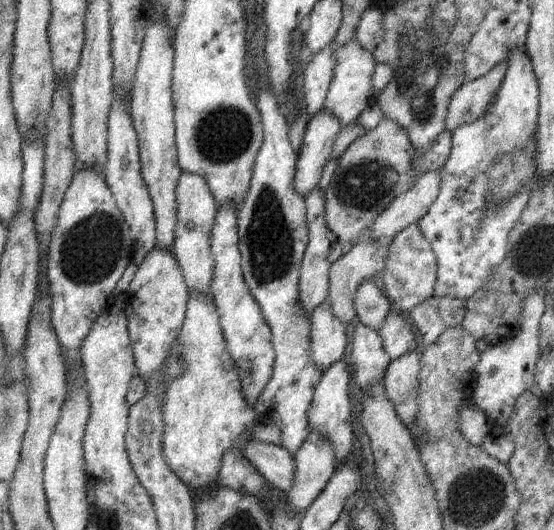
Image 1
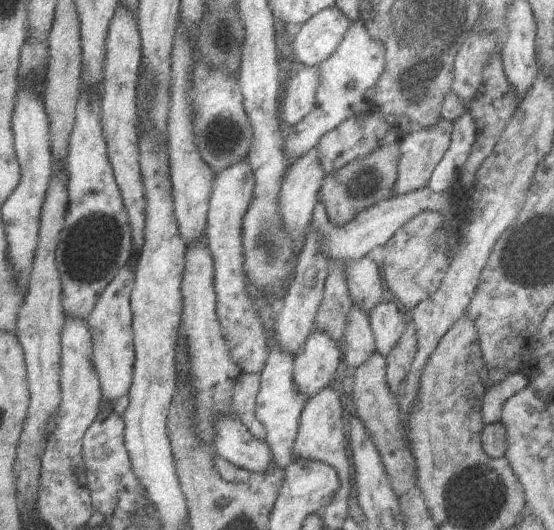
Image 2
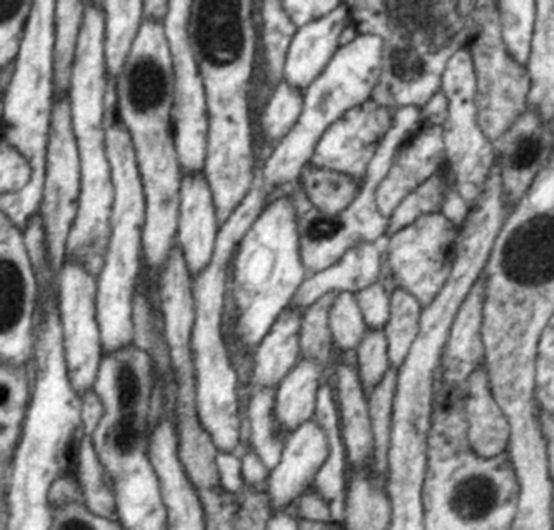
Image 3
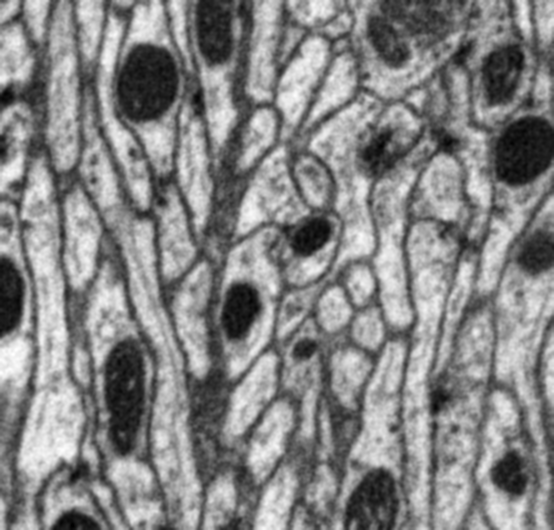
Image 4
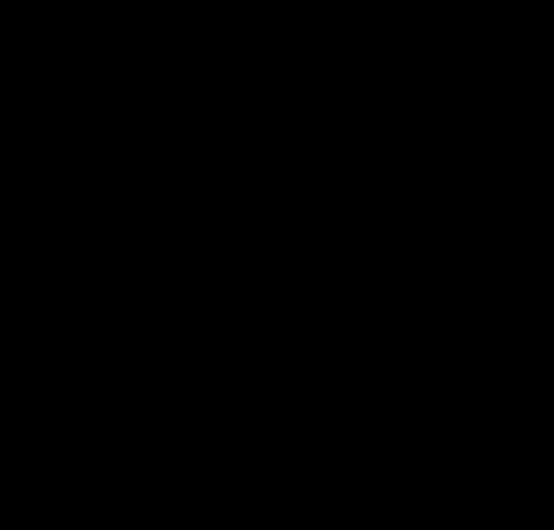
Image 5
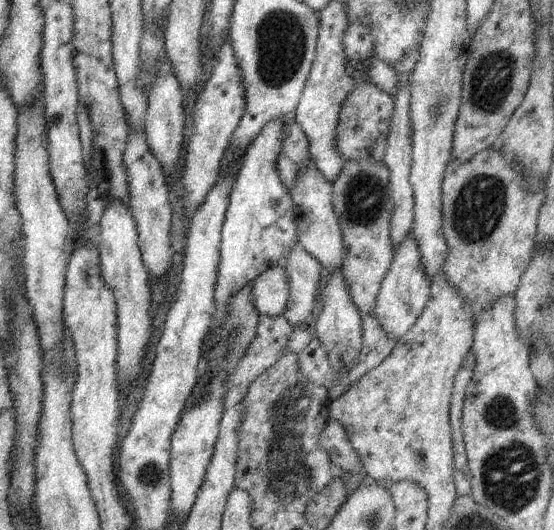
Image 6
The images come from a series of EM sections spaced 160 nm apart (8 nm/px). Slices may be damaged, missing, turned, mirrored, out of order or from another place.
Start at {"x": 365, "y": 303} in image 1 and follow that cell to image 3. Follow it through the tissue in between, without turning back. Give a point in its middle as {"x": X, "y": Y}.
{"x": 361, "y": 266}

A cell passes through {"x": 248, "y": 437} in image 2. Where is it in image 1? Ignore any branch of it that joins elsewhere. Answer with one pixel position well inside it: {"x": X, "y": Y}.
{"x": 278, "y": 466}

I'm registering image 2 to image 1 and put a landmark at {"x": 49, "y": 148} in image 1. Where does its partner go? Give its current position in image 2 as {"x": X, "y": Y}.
{"x": 49, "y": 148}

